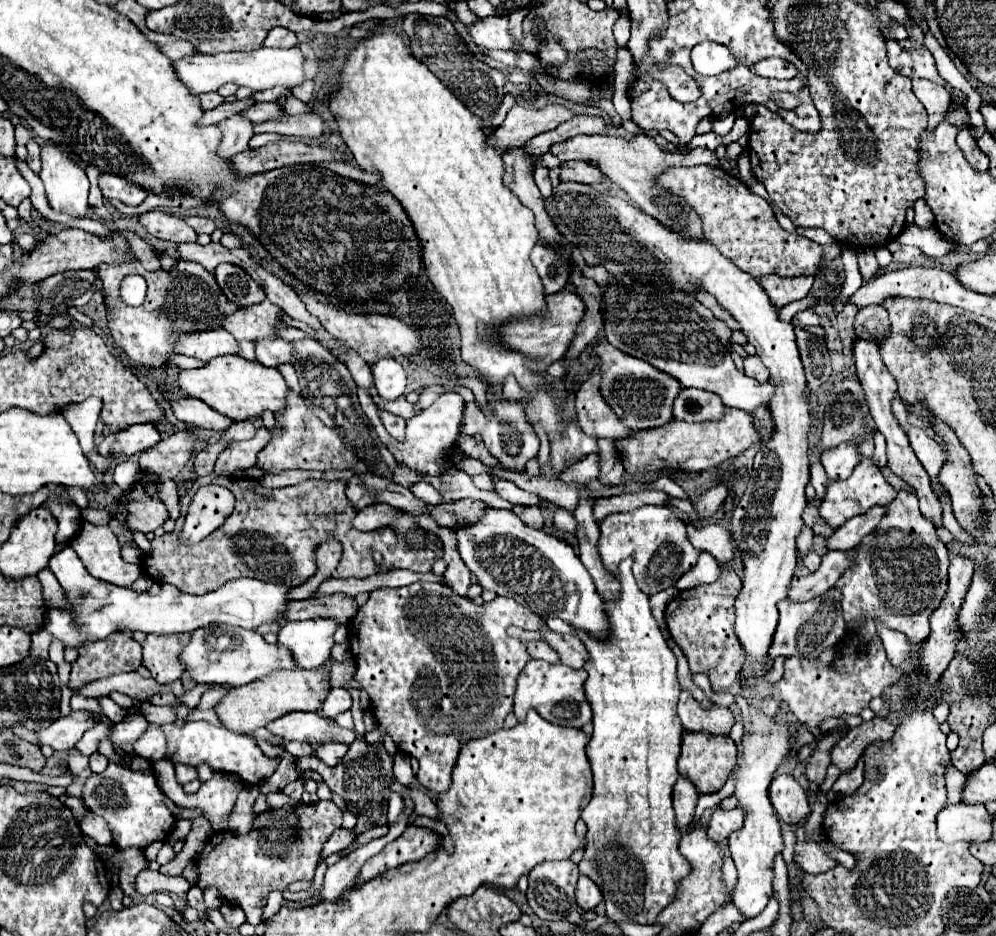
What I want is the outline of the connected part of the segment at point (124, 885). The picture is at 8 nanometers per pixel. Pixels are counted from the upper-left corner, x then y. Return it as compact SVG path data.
M126 848L126 850L116 850L112 856L108 856L106 860L110 866L118 868L118 876L120 876L120 888L126 896L134 896L136 894L136 874L142 872L144 868L148 868L148 860L142 854L140 848Z

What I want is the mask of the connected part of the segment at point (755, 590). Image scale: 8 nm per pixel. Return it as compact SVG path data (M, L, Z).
M560 182L552 188L552 194L544 200L546 212L556 224L566 244L576 244L582 252L586 266L604 266L616 278L630 278L640 284L672 284L672 288L684 290L684 294L696 298L696 290L706 290L718 304L732 314L740 324L742 334L756 348L764 366L770 370L770 378L776 384L776 394L770 404L774 418L774 434L762 444L754 458L754 472L750 472L748 488L734 506L730 518L730 534L736 550L744 562L742 590L736 598L736 624L734 632L740 646L754 668L748 674L756 674L756 666L762 666L772 636L778 624L776 604L788 596L788 588L796 568L796 536L804 522L802 512L806 508L804 488L808 484L808 430L810 412L804 398L806 378L798 356L794 328L790 322L778 318L778 308L770 302L766 290L748 272L736 268L732 260L720 254L720 250L706 238L688 238L680 232L658 224L656 218L644 214L640 208L594 190L580 182Z

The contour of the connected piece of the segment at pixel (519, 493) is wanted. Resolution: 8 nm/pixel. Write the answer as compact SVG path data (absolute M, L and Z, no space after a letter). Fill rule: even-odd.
M498 480L498 482L494 482L494 486L496 486L496 492L498 492L504 500L508 500L508 502L512 502L512 504L528 504L528 506L540 504L540 498L538 498L536 494L530 494L530 492L520 490L520 488L518 488L516 484L512 484L510 480Z

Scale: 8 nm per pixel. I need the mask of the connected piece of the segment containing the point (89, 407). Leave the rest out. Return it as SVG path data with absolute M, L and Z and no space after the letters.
M90 396L78 404L66 404L62 408L62 416L70 424L72 432L78 436L86 458L94 464L96 470L106 472L110 460L104 460L98 452L94 452L94 430L100 418L100 410L102 410L102 400Z

